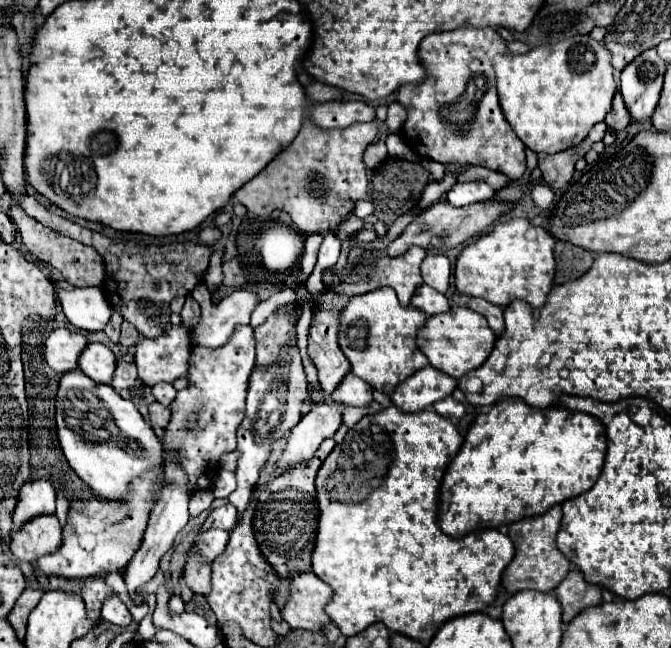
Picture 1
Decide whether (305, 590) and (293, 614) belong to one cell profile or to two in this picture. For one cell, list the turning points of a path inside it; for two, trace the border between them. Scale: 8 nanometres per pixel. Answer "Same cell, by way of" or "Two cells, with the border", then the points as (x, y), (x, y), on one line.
Same cell, by way of (304, 602)

